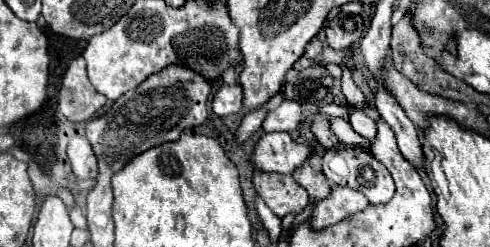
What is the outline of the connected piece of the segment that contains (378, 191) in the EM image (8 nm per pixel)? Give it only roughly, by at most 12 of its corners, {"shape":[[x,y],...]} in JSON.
{"shape":[[356,146],[322,156],[336,186],[360,190],[370,204],[394,196],[386,166]]}

